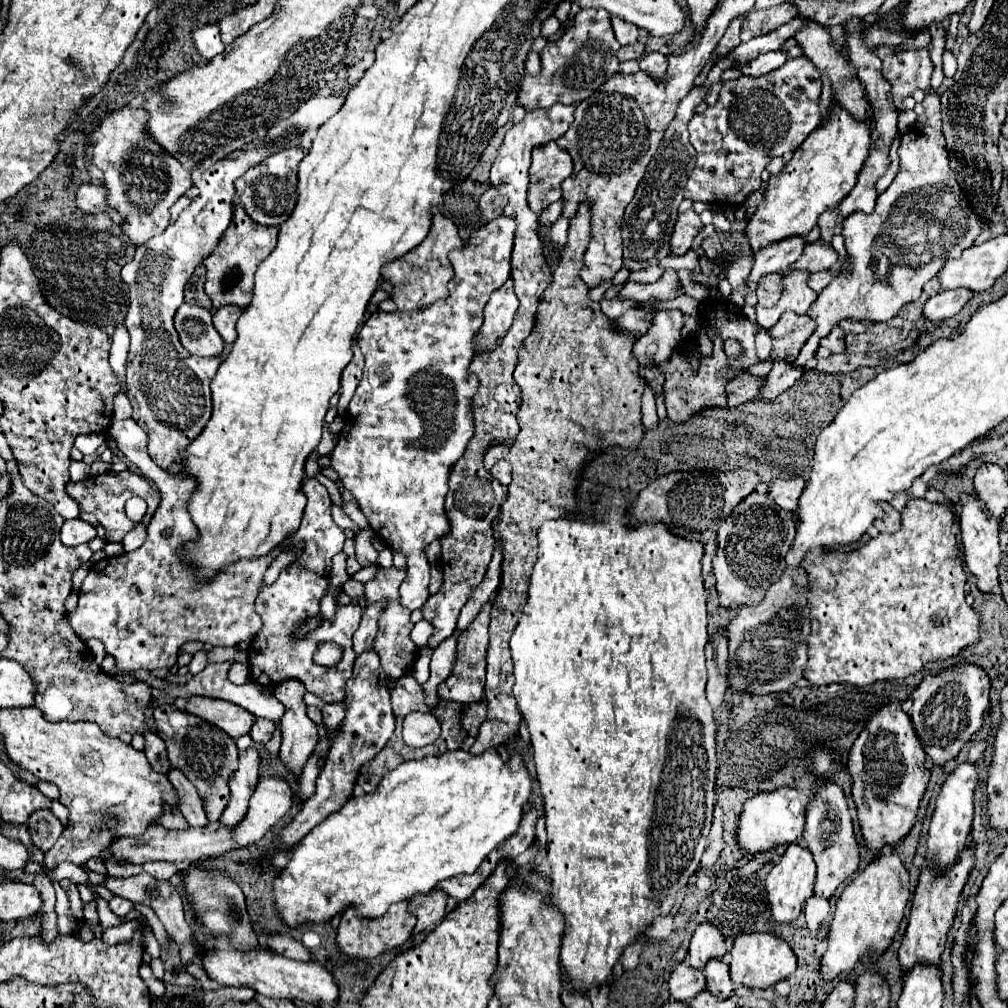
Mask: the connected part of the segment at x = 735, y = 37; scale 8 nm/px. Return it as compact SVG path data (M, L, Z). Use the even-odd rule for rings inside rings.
M741 16L735 18L735 20L729 24L729 28L727 28L727 32L723 34L723 38L719 40L719 44L717 44L717 52L719 52L719 56L723 56L725 52L729 52L729 50L733 50L733 48L737 48L737 46L741 44L741 40L739 40L741 20L743 20Z

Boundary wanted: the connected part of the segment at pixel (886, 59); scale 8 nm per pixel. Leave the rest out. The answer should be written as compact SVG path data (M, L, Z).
M873 46L871 52L883 62L883 78L891 84L891 98L897 108L901 108L901 100L911 96L915 88L927 90L933 74L933 62L927 48L911 48L897 50L895 46Z

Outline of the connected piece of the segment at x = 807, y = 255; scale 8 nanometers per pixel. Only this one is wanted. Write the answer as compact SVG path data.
M819 240L805 246L803 256L793 264L793 268L809 268L809 272L819 272L831 268L837 262L837 258L839 254L833 250L833 246Z

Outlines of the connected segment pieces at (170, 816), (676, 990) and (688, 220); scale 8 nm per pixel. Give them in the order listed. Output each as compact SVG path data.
M165 808L165 816L161 816L161 820L157 822L165 828L187 828L189 826L177 808Z
M681 962L673 968L673 972L669 976L669 992L671 992L673 1000L689 1002L701 990L705 990L703 970L691 968L685 962Z
M687 210L687 212L679 214L675 230L673 230L673 240L671 240L673 254L689 252L695 236L701 232L701 228L703 228L703 224L695 210Z

